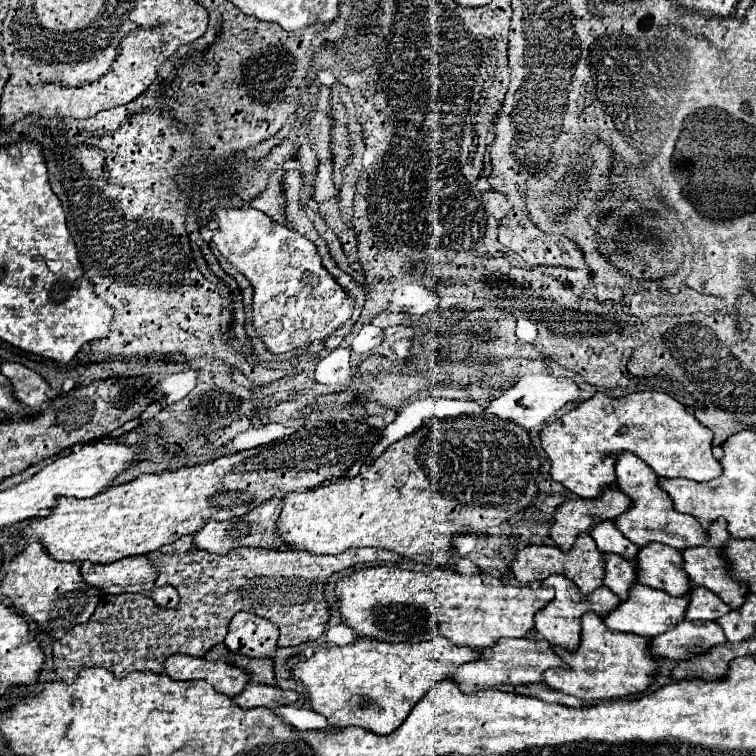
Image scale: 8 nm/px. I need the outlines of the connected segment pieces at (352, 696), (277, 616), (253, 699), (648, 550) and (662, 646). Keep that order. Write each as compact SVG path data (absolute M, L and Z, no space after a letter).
M445 637L423 643L385 643L359 639L343 647L315 651L291 669L291 679L301 683L313 711L321 713L331 727L363 727L377 735L395 731L415 703L443 679L451 679L461 663L477 659L469 647L457 647Z
M237 547L227 555L215 555L199 549L175 551L175 553L149 553L149 561L159 569L157 585L173 585L179 591L179 605L175 609L159 609L149 597L139 593L123 593L112 598L100 600L95 612L86 623L73 627L61 641L53 643L53 663L55 673L63 681L71 681L83 667L103 667L115 677L125 677L133 671L163 673L163 661L169 655L183 653L191 657L203 657L213 645L223 643L227 635L227 625L235 613L247 611L269 619L279 627L277 647L299 645L305 641L319 639L325 631L329 613L323 605L323 585L333 571L341 571L359 563L371 561L397 561L391 551L385 549L347 549L339 555L303 555L303 551L273 551L261 547Z
M247 683L245 689L233 697L233 701L241 709L251 709L251 707L279 707L279 705L289 705L297 701L299 695L295 691L283 691L273 685L261 685L261 683Z
M647 543L635 557L637 581L665 589L669 595L683 597L689 591L689 577L681 565L681 553L663 543Z
M679 621L671 631L657 635L649 641L649 651L673 661L685 659L699 651L707 651L713 645L725 643L721 627L713 621Z

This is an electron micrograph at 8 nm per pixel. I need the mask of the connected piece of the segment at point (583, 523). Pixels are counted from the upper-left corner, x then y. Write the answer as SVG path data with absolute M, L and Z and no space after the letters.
M603 487L597 499L573 499L561 503L555 509L553 525L549 527L549 537L557 543L561 551L569 551L575 543L575 537L581 531L589 531L591 525L599 521L611 521L621 515L631 505L625 493L619 489Z

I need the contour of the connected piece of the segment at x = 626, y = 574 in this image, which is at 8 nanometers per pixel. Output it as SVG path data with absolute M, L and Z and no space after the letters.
M605 553L603 559L605 559L603 585L609 587L621 599L627 599L629 587L631 587L631 583L635 583L635 567L631 567L631 561L627 561L615 553Z

